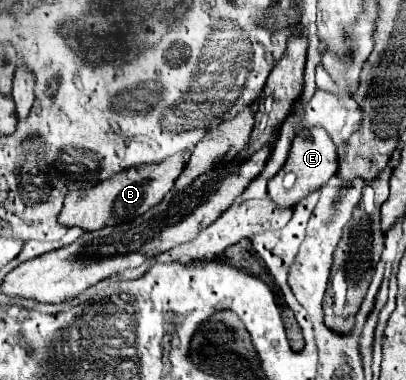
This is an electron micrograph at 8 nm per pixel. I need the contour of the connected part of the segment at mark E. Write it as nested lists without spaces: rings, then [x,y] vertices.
[[[310,128],[310,130],[298,130],[296,138],[292,142],[292,150],[288,154],[286,164],[282,170],[268,182],[268,196],[276,202],[276,206],[288,206],[294,208],[306,194],[316,192],[322,184],[326,184],[338,168],[336,162],[336,148],[330,140],[330,136],[322,128]]]

